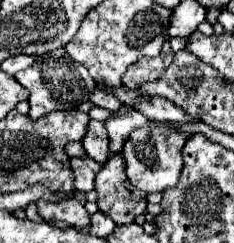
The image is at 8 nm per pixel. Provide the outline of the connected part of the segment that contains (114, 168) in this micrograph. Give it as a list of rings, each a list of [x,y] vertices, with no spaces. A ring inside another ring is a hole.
[[[123,152],[113,154],[95,178],[97,206],[101,212],[111,214],[115,224],[133,222],[135,216],[145,212],[147,194],[137,190],[125,174]]]

